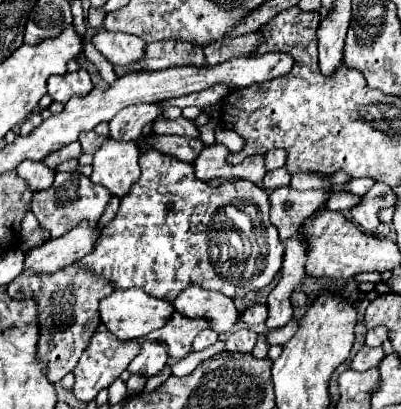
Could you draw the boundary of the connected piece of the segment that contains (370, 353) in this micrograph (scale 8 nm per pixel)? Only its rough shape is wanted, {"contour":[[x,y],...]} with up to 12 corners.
{"contour":[[363,345],[351,369],[367,371],[383,359],[383,347]]}

